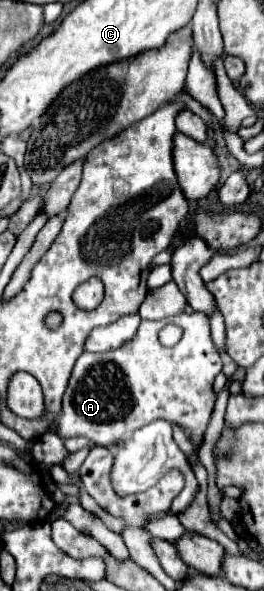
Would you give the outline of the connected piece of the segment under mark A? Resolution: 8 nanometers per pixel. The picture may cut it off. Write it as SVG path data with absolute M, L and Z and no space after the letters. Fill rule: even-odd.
M183 313L161 321L141 321L137 335L121 349L109 353L83 353L77 359L63 395L57 435L61 439L83 435L107 447L153 419L167 419L169 423L189 429L191 441L199 447L217 399L213 379L219 371L221 355L211 341L207 315ZM167 323L183 327L183 337L175 347L163 347L157 339L159 329Z

